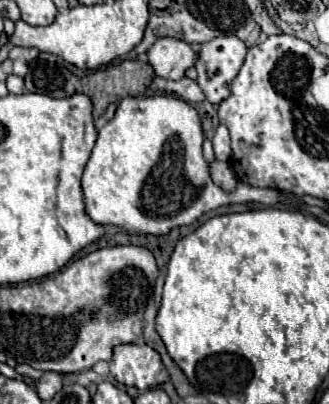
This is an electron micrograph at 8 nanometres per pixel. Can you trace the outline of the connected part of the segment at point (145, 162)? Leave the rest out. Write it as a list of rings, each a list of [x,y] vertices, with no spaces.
[[[151,95],[151,97],[125,97],[119,101],[115,117],[99,129],[97,143],[93,153],[85,165],[85,173],[81,179],[85,209],[95,223],[103,225],[119,225],[127,231],[137,233],[151,233],[163,235],[173,227],[191,225],[203,213],[229,205],[229,203],[265,203],[277,205],[285,203],[289,207],[299,207],[301,201],[285,197],[281,191],[275,189],[255,189],[247,183],[239,183],[235,191],[223,191],[217,187],[207,171],[207,163],[203,161],[201,145],[203,145],[203,129],[199,113],[183,99],[171,95]]]

